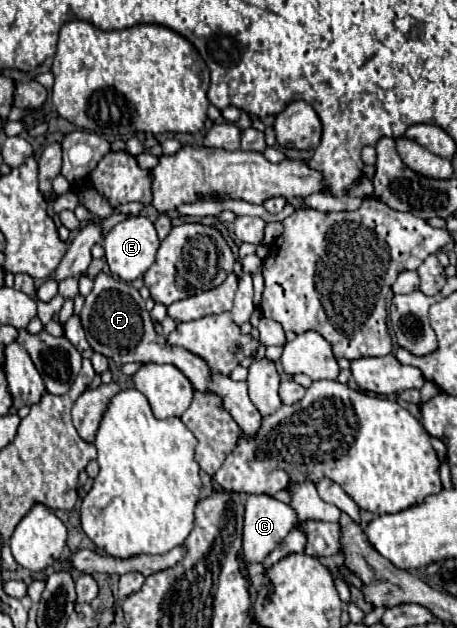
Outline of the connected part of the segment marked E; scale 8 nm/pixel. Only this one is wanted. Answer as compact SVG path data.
M138 215L138 217L128 217L126 221L112 227L106 233L106 237L102 241L102 247L106 251L106 261L108 261L108 267L110 267L112 275L130 283L130 281L142 277L150 269L150 265L154 263L156 251L160 247L160 241L156 237L154 225L146 217Z

